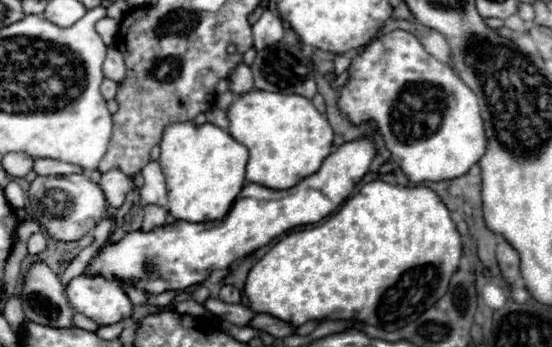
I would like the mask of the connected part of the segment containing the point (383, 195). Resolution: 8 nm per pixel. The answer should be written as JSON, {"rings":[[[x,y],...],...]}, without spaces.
{"rings":[[[384,181],[366,183],[326,221],[284,235],[250,269],[244,293],[256,313],[268,313],[292,325],[304,325],[312,319],[356,319],[384,331],[396,331],[404,323],[418,319],[436,299],[444,297],[452,275],[460,267],[462,239],[450,219],[448,207],[436,191],[418,187],[400,187]]]}

